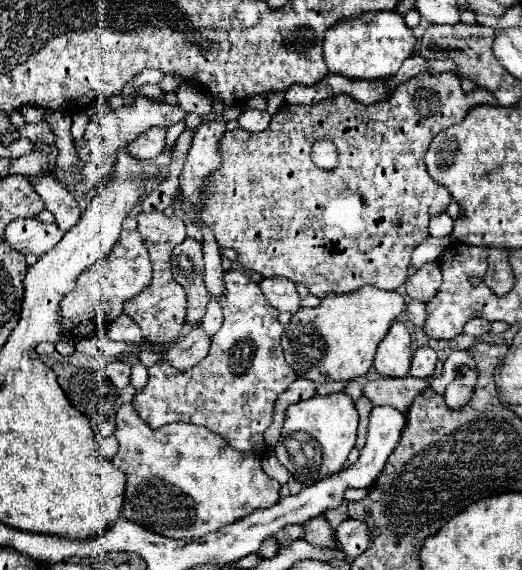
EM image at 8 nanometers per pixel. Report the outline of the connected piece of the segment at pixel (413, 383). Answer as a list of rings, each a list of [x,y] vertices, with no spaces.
[[[438,360],[437,366],[432,377],[428,379],[416,379],[416,377],[398,377],[398,379],[386,379],[386,377],[380,377],[380,379],[374,379],[374,381],[368,381],[366,387],[364,387],[364,395],[374,403],[374,405],[390,405],[394,409],[400,409],[400,411],[408,411],[408,407],[412,405],[414,397],[424,391],[432,379],[440,377],[440,373],[443,371],[443,362]]]

